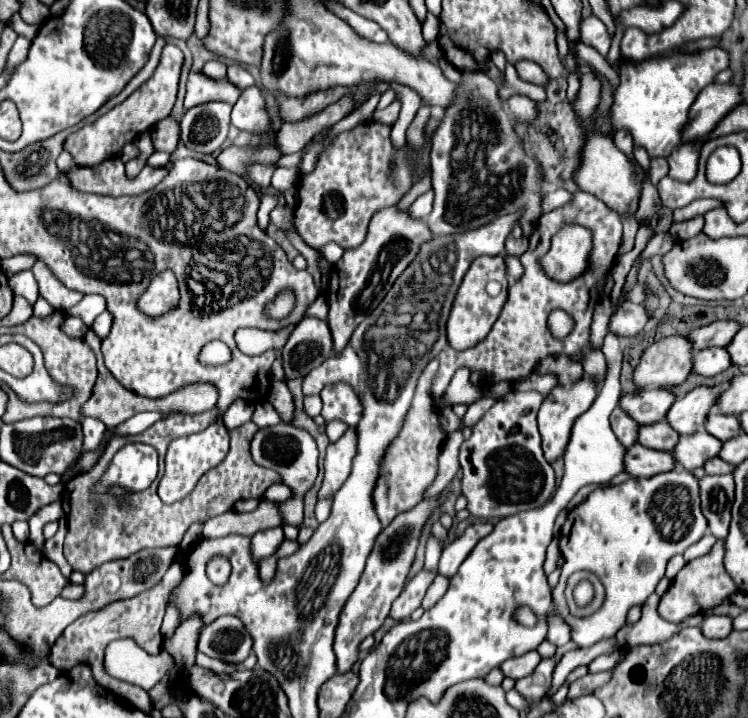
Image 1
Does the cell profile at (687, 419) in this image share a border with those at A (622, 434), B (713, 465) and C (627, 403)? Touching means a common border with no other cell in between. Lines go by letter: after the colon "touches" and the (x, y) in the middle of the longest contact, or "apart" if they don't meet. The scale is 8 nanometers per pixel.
A: apart
B: apart
C: touches (668, 409)

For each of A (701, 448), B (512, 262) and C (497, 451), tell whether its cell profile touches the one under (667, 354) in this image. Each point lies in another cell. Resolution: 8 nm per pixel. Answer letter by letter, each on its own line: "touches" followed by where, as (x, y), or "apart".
A: apart
B: apart
C: apart

